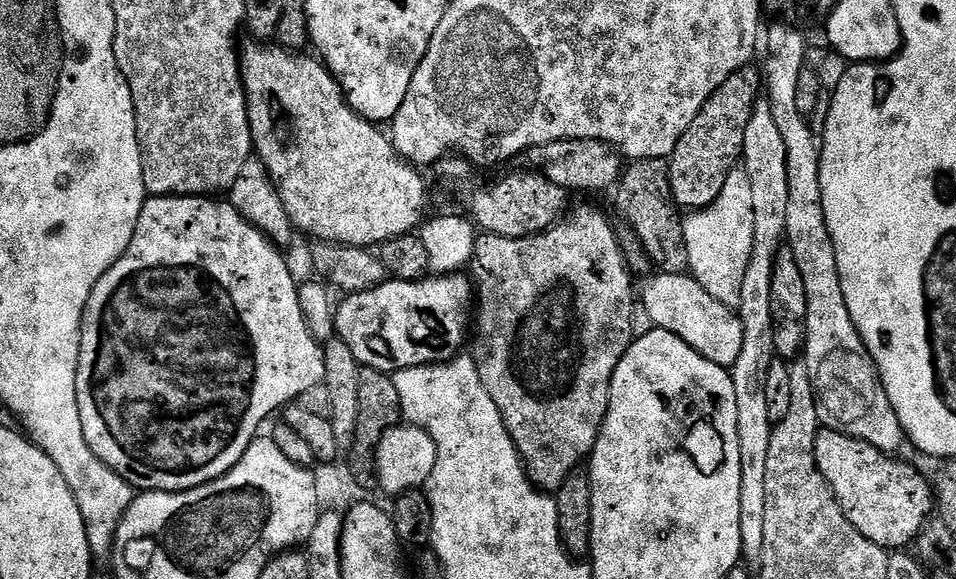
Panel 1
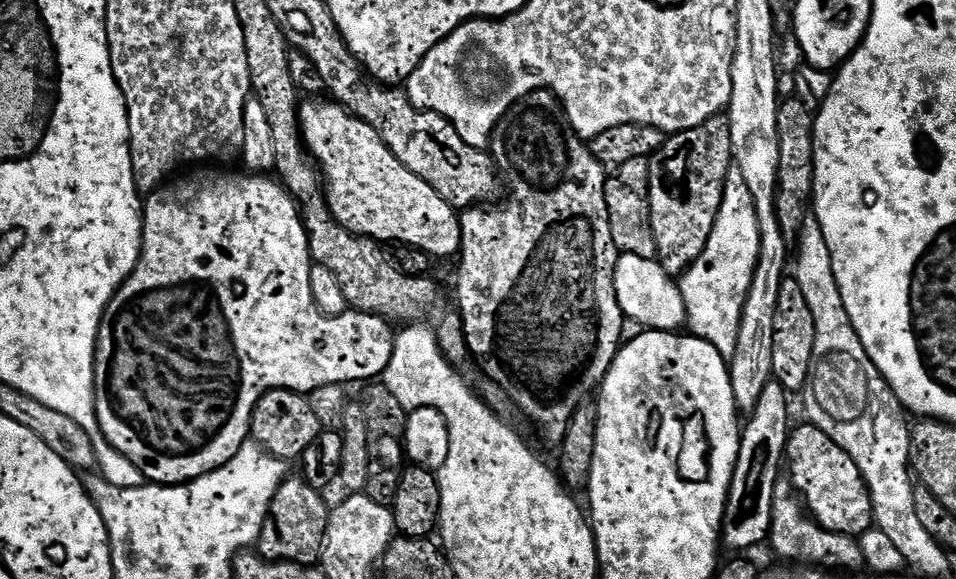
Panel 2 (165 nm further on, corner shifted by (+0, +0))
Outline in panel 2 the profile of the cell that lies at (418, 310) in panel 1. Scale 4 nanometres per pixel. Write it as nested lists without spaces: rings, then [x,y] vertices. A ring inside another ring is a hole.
[[[220,170],[205,171],[208,172],[205,176],[196,176],[193,180],[173,179],[171,182],[165,182],[143,201],[144,233],[142,234],[140,257],[134,266],[134,270],[130,274],[130,278],[126,278],[126,282],[117,290],[112,301],[106,306],[104,317],[100,323],[100,333],[96,339],[96,417],[98,418],[98,426],[102,430],[106,442],[110,442],[110,446],[114,446],[114,450],[118,450],[118,454],[124,454],[138,470],[142,470],[145,481],[153,484],[188,484],[192,480],[202,478],[222,466],[226,466],[226,462],[230,462],[230,458],[234,458],[234,454],[238,454],[238,450],[242,445],[249,443],[254,406],[258,406],[261,398],[268,392],[274,391],[275,388],[285,388],[291,392],[309,394],[318,387],[330,386],[331,384],[350,386],[355,380],[372,382],[377,378],[383,377],[386,366],[392,357],[394,328],[389,321],[384,320],[380,316],[371,316],[365,312],[357,312],[355,310],[347,310],[338,317],[326,317],[320,312],[314,302],[314,295],[311,294],[310,272],[313,263],[312,255],[308,249],[308,235],[304,229],[300,212],[296,209],[296,203],[292,201],[292,197],[289,196],[284,185],[264,174],[245,174],[243,171],[240,171],[241,173],[216,171]]]

